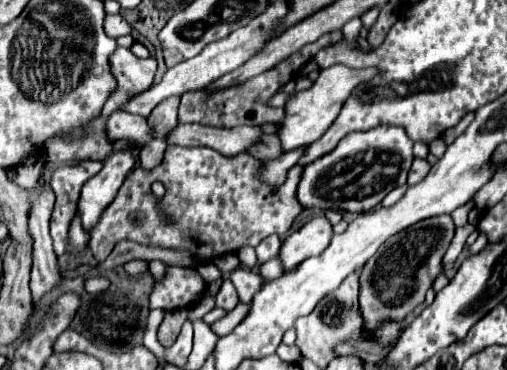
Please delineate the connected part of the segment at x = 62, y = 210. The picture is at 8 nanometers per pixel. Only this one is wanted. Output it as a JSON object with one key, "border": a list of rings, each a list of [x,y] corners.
{"border":[[[85,160],[81,161],[79,165],[65,165],[65,167],[59,167],[53,171],[51,185],[57,195],[57,203],[55,203],[55,209],[51,215],[51,237],[53,237],[53,251],[57,253],[57,257],[61,257],[65,251],[67,229],[75,215],[79,189],[102,167],[102,161]]]}

